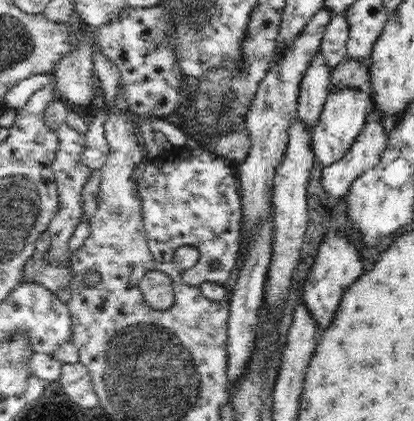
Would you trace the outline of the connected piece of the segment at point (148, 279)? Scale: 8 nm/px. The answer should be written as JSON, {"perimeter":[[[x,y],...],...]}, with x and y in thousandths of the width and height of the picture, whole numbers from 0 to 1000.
{"perimeter":[[[357,644],[336,670],[348,713],[382,739],[401,739],[420,722],[423,703],[415,691],[415,663],[406,648]]]}

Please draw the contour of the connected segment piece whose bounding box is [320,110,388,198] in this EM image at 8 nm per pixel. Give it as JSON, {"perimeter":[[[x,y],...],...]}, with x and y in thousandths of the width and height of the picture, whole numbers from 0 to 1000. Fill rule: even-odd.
{"perimeter":[[[906,261],[889,268],[867,316],[826,380],[775,404],[773,435],[802,468],[833,470],[855,428],[913,390],[932,352],[937,295]]]}

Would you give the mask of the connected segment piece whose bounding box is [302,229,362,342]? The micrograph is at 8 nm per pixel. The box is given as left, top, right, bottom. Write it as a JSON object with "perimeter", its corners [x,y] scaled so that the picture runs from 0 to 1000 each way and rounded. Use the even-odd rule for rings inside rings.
{"perimeter":[[[797,544],[768,587],[758,627],[739,658],[729,694],[729,713],[739,720],[739,729],[744,729],[744,739],[749,739],[758,760],[768,765],[768,812],[773,812],[778,784],[787,784],[787,774],[807,755],[807,741],[816,736],[826,689],[845,684],[845,675],[870,651],[874,651],[874,608],[865,603],[860,584],[850,584],[850,570],[836,556],[821,556],[812,551],[812,544]]]}

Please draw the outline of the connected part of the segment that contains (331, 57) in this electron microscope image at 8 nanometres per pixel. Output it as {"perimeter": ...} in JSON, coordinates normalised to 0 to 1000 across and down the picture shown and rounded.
{"perimeter":[[[802,33],[800,48],[783,71],[771,124],[780,128],[785,150],[797,164],[836,143],[843,57],[833,33]]]}

